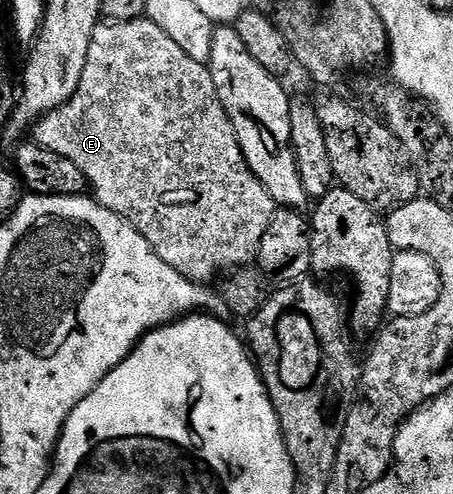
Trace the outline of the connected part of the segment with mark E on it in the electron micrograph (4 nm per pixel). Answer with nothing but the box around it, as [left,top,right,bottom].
[34,18,278,285]

